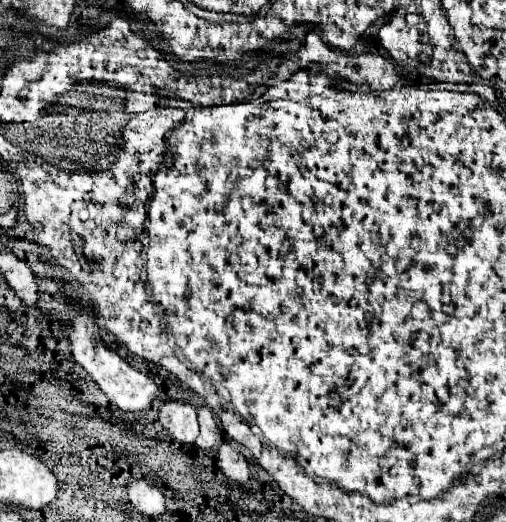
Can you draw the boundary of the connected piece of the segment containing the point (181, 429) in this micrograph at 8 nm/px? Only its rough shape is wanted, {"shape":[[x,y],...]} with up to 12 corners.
{"shape":[[165,398],[159,422],[181,444],[199,434],[195,406]]}

